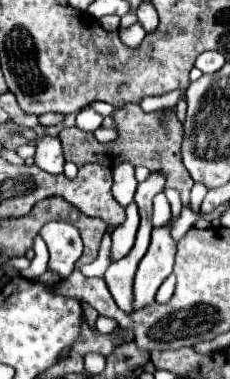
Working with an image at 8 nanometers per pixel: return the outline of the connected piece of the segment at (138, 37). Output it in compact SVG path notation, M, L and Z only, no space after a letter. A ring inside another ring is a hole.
M136 21L136 23L130 25L128 29L118 29L118 35L120 35L120 39L122 39L128 47L138 47L140 41L142 41L142 37L146 35L146 31L144 31L144 27Z

